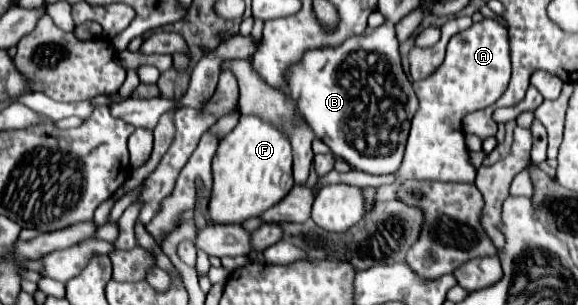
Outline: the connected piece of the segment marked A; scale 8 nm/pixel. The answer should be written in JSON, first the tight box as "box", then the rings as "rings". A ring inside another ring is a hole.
{"box":[398,18,510,182],"rings":[[[484,18],[482,22],[472,24],[468,30],[454,34],[448,42],[444,64],[432,76],[414,82],[414,90],[420,106],[412,118],[404,162],[398,172],[400,180],[418,178],[418,180],[440,180],[440,182],[474,182],[476,168],[470,162],[470,154],[464,142],[462,118],[472,110],[482,110],[494,104],[504,94],[508,82],[510,82],[510,40],[508,40],[508,30],[504,26]]]}

